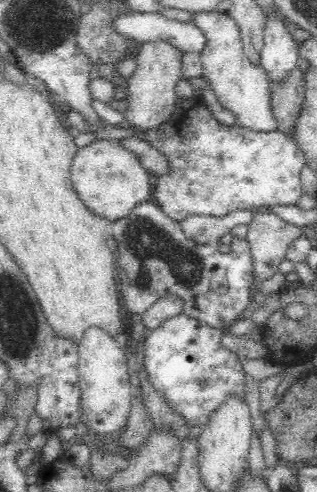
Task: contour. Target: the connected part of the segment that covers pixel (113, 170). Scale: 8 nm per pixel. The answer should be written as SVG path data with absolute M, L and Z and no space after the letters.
M97 139L89 145L78 148L77 153L73 156L70 174L73 189L77 192L79 199L97 216L107 218L111 223L116 219L121 219L129 215L133 208L147 200L152 200L153 193L153 175L145 169L145 166L137 159L137 156L119 144L119 140Z

